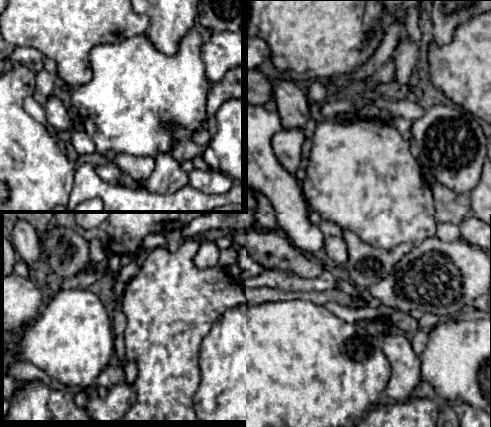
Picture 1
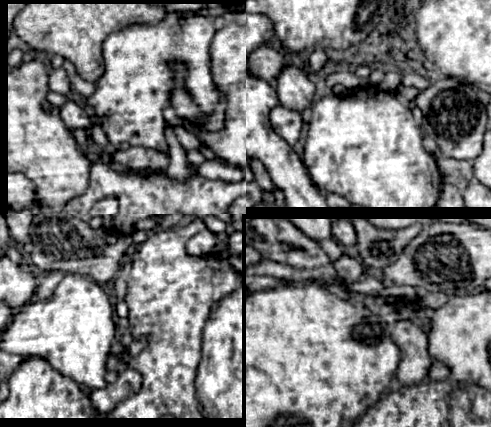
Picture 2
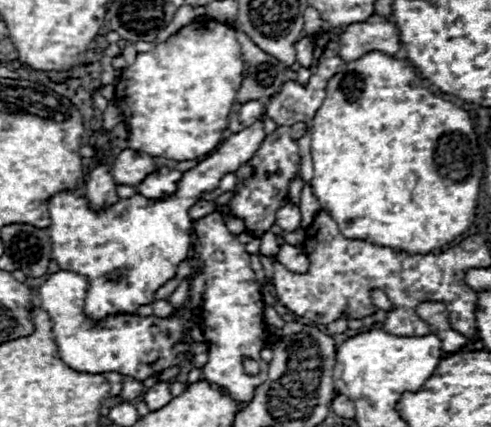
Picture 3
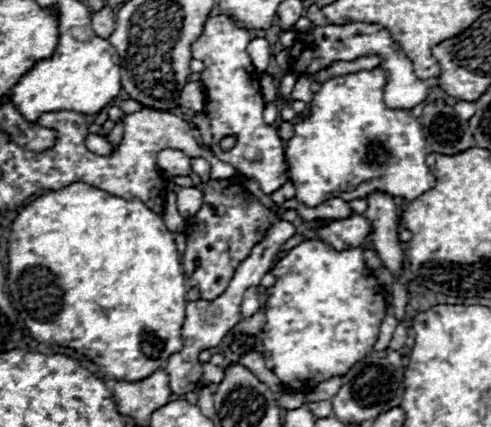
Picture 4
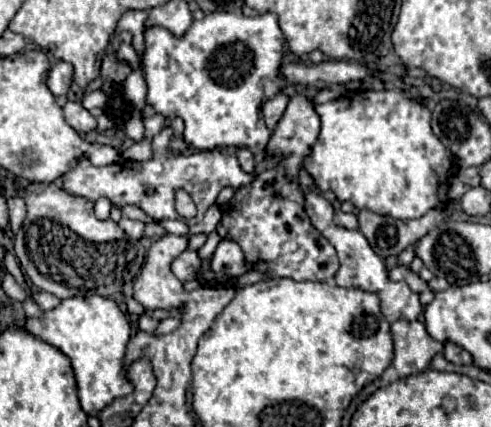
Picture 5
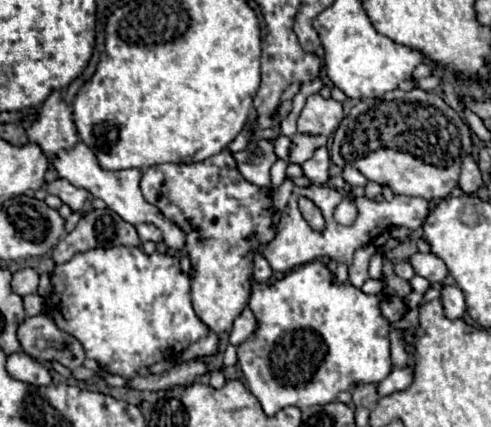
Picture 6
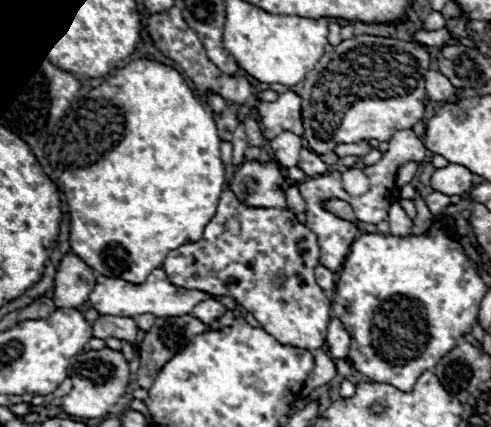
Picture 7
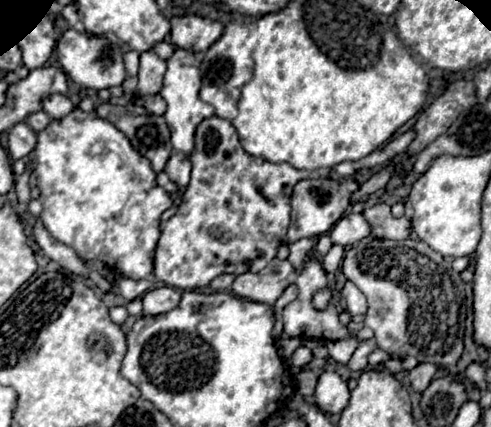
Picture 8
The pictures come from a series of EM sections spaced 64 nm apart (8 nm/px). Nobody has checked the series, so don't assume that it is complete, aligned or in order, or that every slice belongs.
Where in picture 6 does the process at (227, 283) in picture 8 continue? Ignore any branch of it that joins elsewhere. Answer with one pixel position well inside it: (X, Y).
(261, 270)

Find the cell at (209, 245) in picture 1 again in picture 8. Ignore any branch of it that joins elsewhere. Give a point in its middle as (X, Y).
(349, 228)

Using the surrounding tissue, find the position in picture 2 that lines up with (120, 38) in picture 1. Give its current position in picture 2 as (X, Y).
(132, 34)

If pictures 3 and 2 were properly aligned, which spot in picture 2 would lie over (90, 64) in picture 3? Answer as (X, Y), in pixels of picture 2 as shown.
(405, 61)

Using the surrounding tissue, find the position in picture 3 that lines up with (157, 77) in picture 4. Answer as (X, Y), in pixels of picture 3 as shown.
(300, 350)

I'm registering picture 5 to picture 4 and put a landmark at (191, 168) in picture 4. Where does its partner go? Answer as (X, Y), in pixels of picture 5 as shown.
(202, 248)

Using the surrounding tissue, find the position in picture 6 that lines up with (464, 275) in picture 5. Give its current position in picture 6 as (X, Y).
(19, 205)

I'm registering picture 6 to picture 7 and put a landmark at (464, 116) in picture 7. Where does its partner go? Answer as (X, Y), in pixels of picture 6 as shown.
(473, 220)

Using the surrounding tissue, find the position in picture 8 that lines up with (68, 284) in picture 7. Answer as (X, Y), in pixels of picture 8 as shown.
(191, 24)

